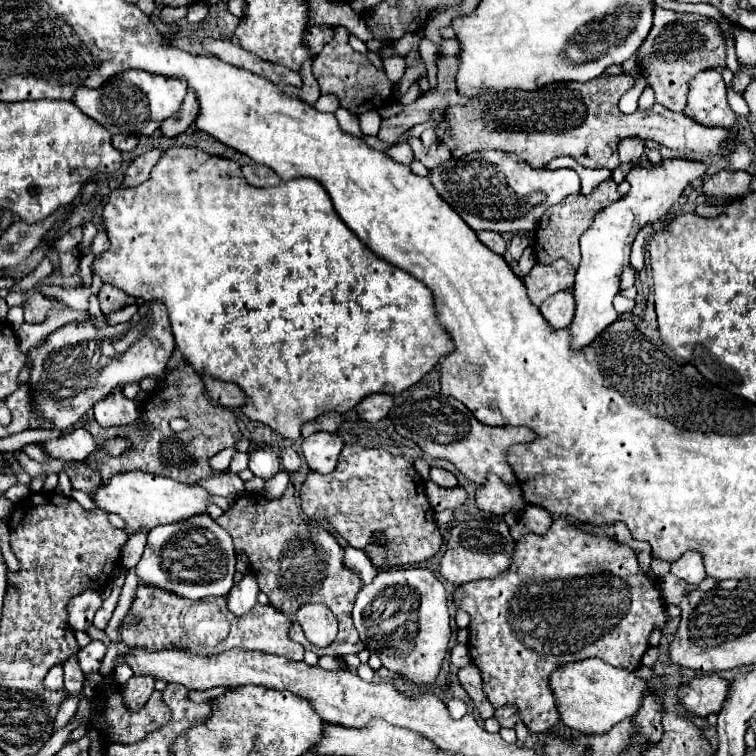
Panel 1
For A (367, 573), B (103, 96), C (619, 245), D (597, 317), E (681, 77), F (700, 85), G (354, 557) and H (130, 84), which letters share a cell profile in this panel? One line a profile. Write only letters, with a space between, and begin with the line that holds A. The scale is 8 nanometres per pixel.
A G
B H
C D
E
F

